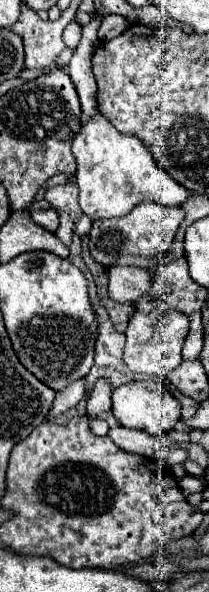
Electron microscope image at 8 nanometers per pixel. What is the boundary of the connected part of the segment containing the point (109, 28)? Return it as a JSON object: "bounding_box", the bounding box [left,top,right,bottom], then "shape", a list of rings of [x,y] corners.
{"bounding_box":[98,16,130,40],"shape":[[[106,16],[100,24],[100,30],[98,30],[98,38],[100,40],[112,40],[116,36],[120,36],[126,28],[130,26],[130,22],[124,18],[124,16]]]}

